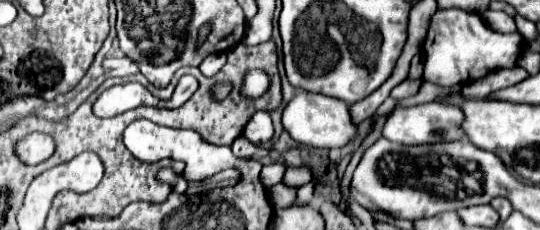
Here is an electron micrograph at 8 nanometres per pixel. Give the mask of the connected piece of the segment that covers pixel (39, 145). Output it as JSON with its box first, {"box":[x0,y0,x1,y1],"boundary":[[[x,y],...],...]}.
{"box":[16,133,54,165],"boundary":[[[32,133],[26,139],[22,139],[16,147],[18,157],[22,157],[24,163],[34,165],[44,161],[46,157],[50,157],[54,151],[54,141],[48,135],[40,135],[40,133]]]}

